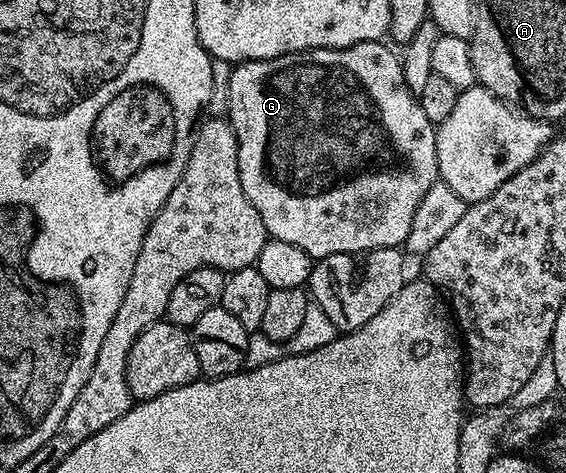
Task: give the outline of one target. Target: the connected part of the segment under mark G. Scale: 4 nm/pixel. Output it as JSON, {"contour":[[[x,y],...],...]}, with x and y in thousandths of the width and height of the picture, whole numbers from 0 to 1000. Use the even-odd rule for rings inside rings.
{"contour":[[[670,85],[640,89],[617,101],[557,101],[539,110],[514,110],[475,127],[428,127],[412,142],[405,161],[405,220],[401,252],[410,264],[420,300],[420,376],[428,376],[428,402],[435,419],[456,444],[475,501],[527,520],[541,529],[553,552],[583,537],[618,533],[641,537],[659,524],[707,524],[724,495],[724,469],[731,469],[731,444],[746,427],[746,410],[772,387],[774,330],[770,317],[770,273],[753,249],[737,205],[717,182],[714,140],[705,116],[691,110],[684,91]]]}

